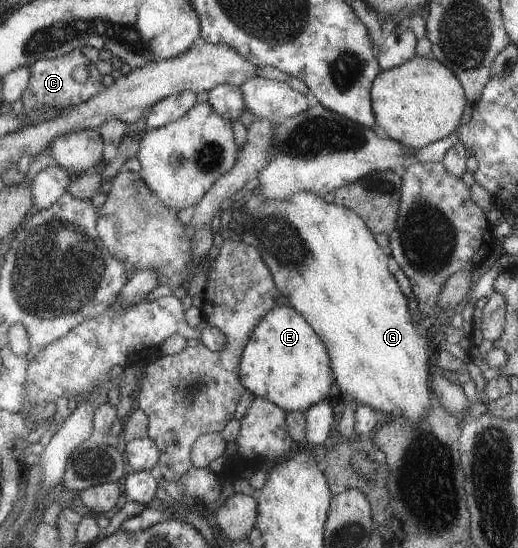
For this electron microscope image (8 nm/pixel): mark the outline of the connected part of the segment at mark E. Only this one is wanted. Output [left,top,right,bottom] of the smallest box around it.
[236,305,336,412]

